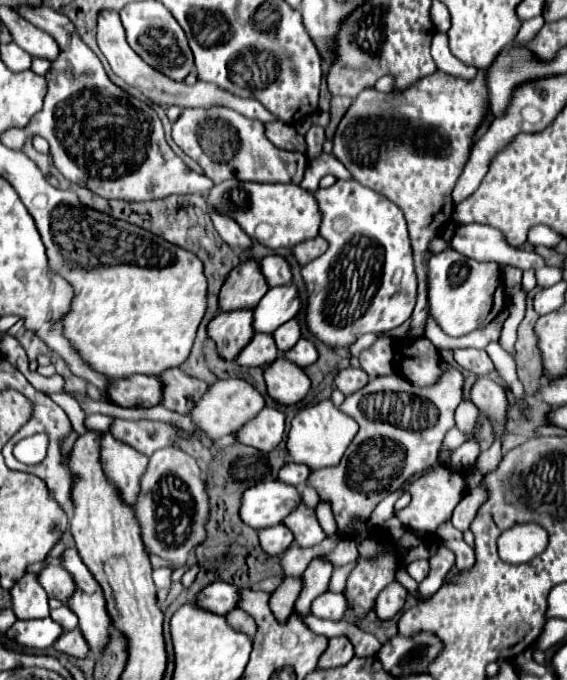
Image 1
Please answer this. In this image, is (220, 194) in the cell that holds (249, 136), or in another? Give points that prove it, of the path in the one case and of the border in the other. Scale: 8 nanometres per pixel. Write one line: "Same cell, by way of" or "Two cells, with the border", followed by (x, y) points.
Two cells, with the border (214, 184), (222, 183), (227, 179), (238, 179), (239, 181), (266, 184), (300, 184)

